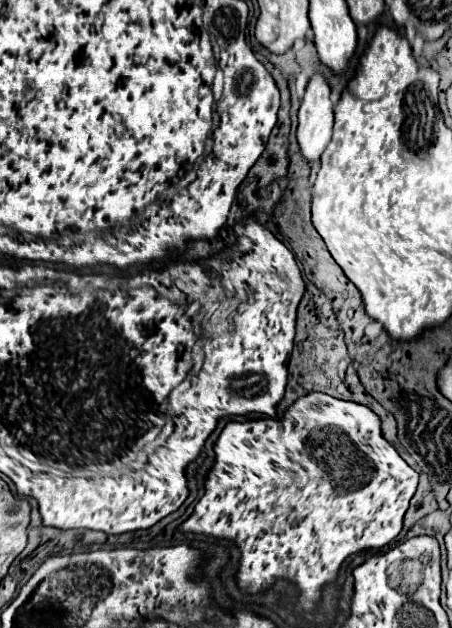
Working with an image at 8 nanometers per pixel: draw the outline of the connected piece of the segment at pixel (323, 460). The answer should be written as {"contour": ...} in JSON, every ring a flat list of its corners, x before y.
{"contour":[[308,394,304,398,298,398,286,410,282,420,260,418,260,420,246,420,246,422,228,422,214,444,214,452,216,452,216,462,214,462,214,466,208,474,208,480,206,480,206,494,196,504,194,514,180,526,180,530,234,540,238,544,238,548,242,550,242,560,240,560,240,570,238,570,238,586,244,592,260,592,260,590,268,588,270,584,274,584,278,578,286,578,286,580,294,582,300,592,296,596,296,602,288,604,288,608,292,612,316,610,318,600,320,600,320,588,338,576,342,562,350,554,356,554,366,548,382,548,390,540,394,540,402,530,404,514,406,514,410,498,414,496,416,486,418,486,418,472,414,468,410,468,400,458,400,454,394,450,394,446,388,440,384,440,382,430,380,430,380,418,366,406,360,406,356,402,338,400,328,394]]}

